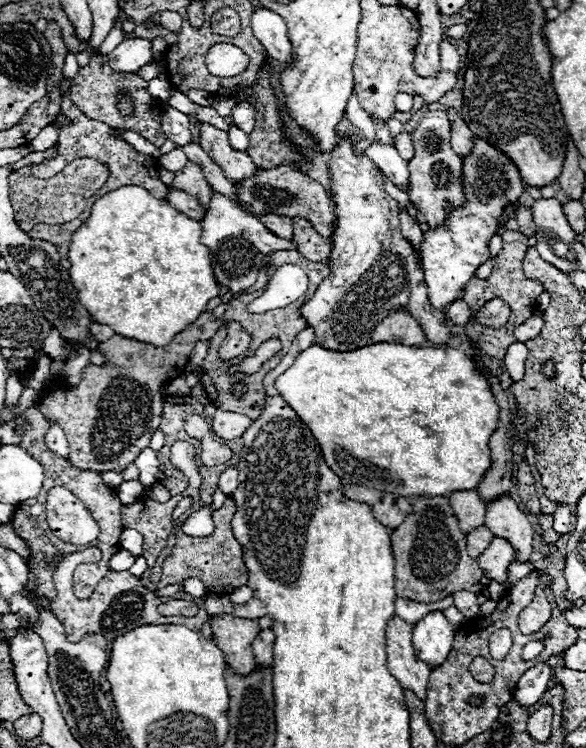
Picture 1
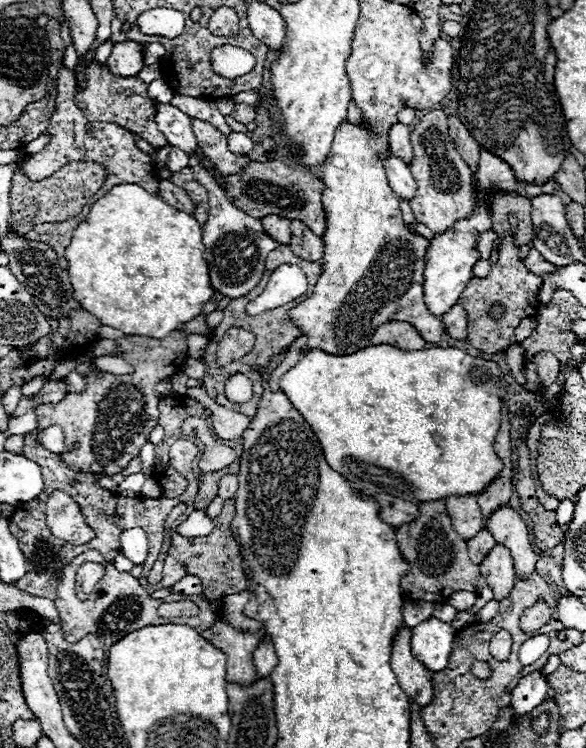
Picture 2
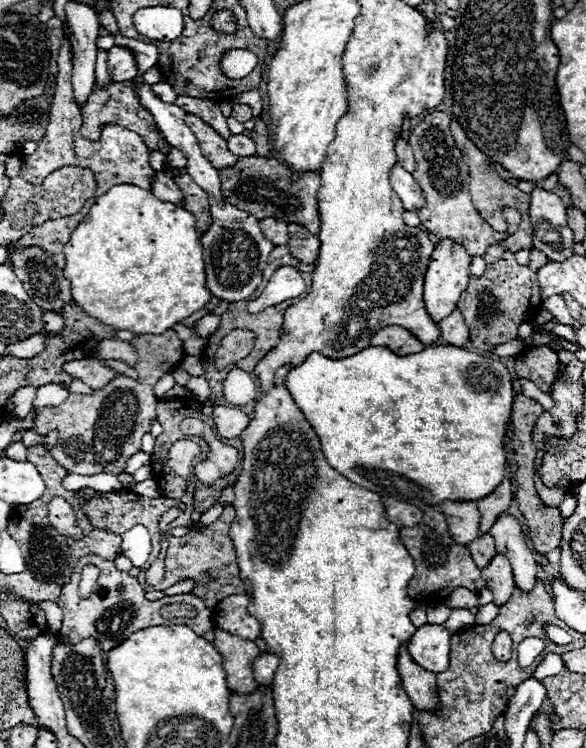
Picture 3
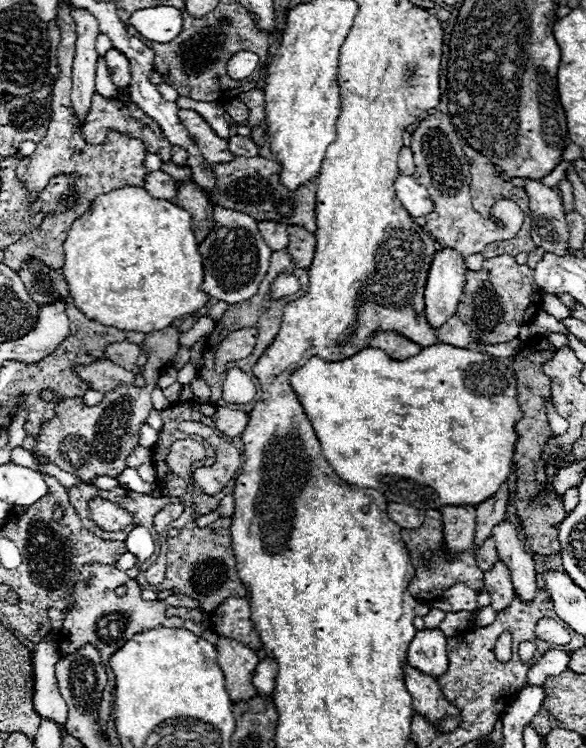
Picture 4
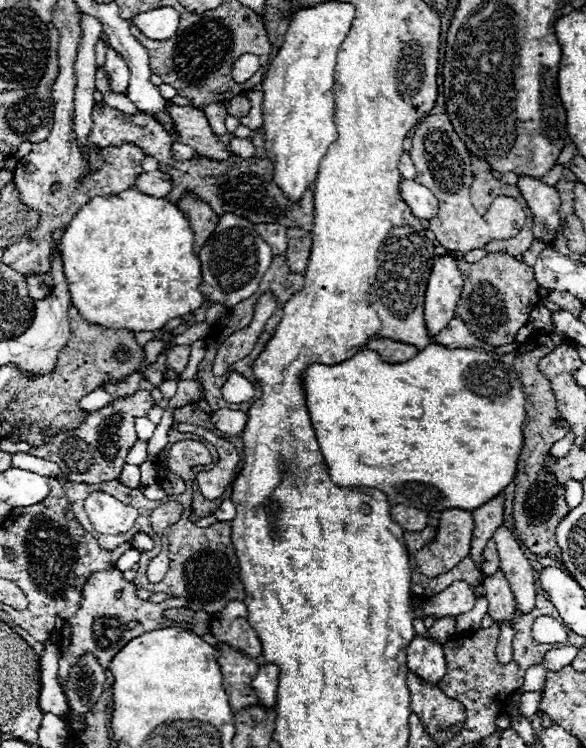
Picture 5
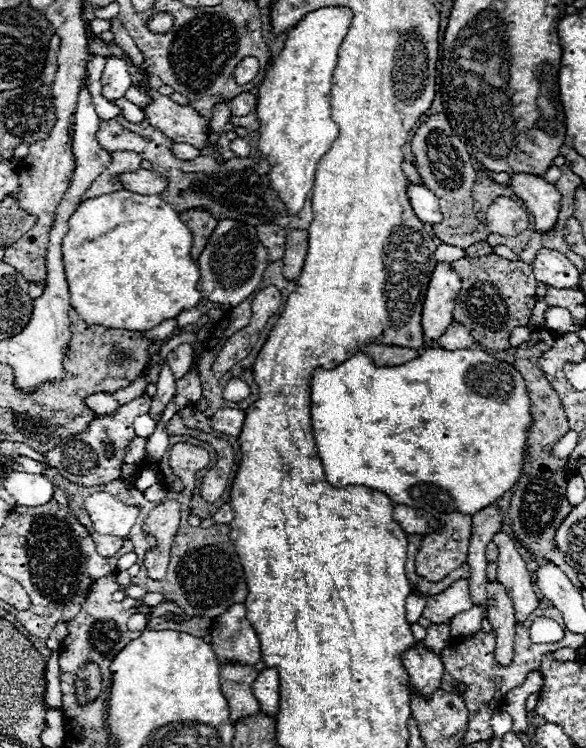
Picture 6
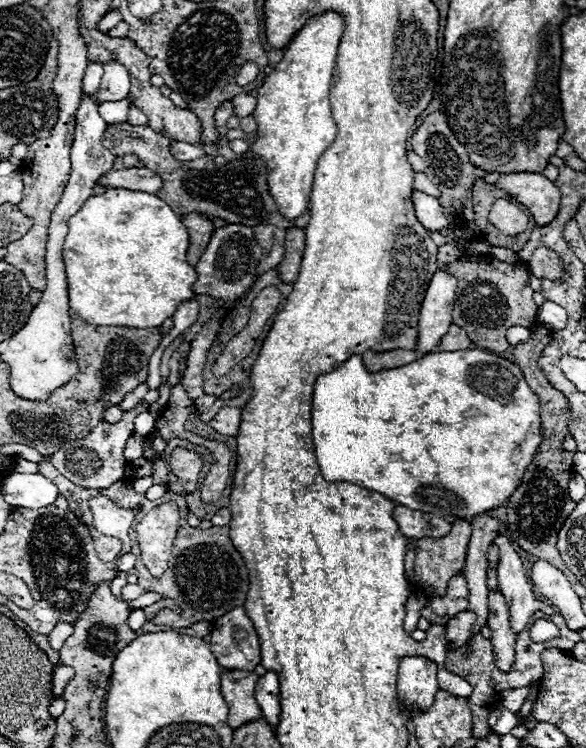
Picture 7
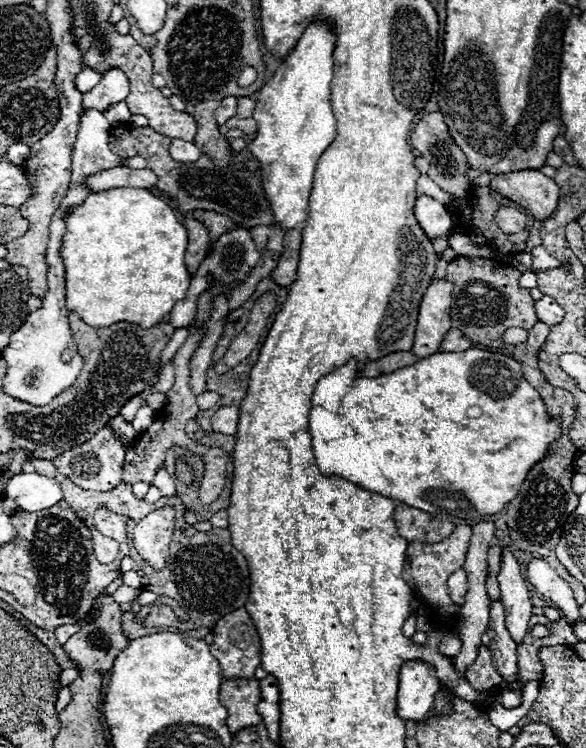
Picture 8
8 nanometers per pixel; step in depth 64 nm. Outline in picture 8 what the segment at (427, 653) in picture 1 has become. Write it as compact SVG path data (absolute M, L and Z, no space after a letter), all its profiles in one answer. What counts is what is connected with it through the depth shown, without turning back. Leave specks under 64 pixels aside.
M408 660L400 668L398 676L398 716L404 720L422 720L440 690L436 670L432 664L422 660Z

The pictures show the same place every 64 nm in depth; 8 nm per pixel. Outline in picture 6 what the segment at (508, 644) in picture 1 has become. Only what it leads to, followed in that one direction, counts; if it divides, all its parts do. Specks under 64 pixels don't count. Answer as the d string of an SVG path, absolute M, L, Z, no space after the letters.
M498 580L486 582L488 592L488 612L486 618L490 620L494 632L496 632L496 660L502 666L508 666L514 656L514 630L516 630L516 618L514 618L514 604Z

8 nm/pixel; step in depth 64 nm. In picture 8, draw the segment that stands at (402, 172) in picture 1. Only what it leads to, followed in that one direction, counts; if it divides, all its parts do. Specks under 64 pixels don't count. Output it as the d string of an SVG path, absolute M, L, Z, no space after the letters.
M416 196L416 220L418 224L422 224L422 230L426 232L426 236L436 238L436 236L448 236L450 228L452 228L452 218L446 210L444 204L440 204L438 200L430 198L430 196Z

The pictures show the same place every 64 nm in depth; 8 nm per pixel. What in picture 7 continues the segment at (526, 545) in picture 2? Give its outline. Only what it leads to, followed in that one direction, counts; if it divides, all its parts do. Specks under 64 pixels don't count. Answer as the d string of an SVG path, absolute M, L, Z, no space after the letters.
M496 536L494 544L500 548L500 562L498 562L498 588L500 588L502 594L506 596L506 602L510 604L512 628L514 628L514 632L518 634L520 630L526 628L528 618L530 618L536 610L542 610L542 612L546 612L546 614L554 614L554 608L548 606L548 604L544 604L544 602L540 602L540 600L536 600L536 596L534 596L534 592L532 592L532 582L530 582L530 578L526 576L526 572L524 572L524 564L522 564L520 556L516 554L516 550L512 548L510 540L508 540L506 536Z

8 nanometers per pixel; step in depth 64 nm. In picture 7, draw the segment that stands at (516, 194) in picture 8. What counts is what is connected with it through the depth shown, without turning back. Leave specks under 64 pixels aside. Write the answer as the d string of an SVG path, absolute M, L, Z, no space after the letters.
M534 172L502 174L502 178L496 184L530 210L536 226L550 224L560 210L560 190L544 174Z

